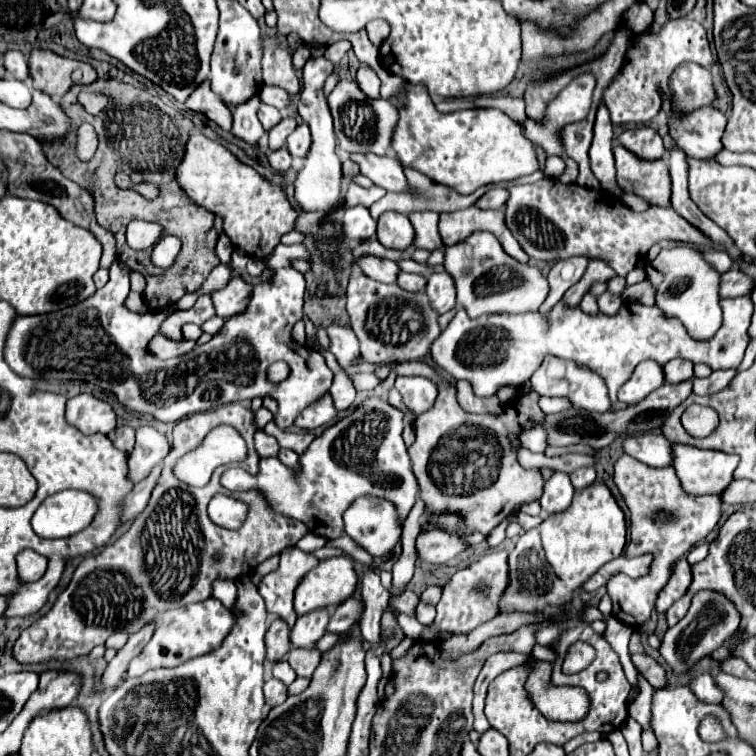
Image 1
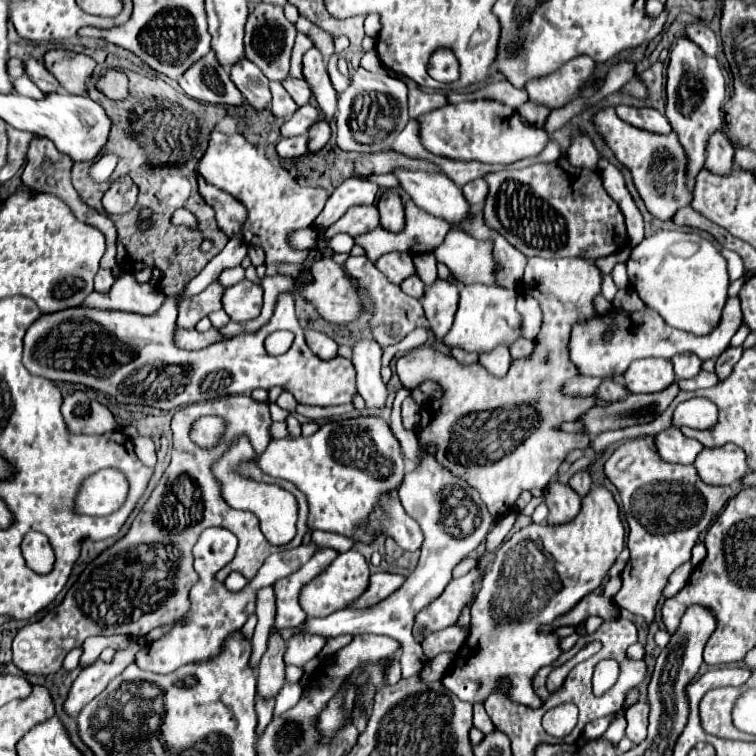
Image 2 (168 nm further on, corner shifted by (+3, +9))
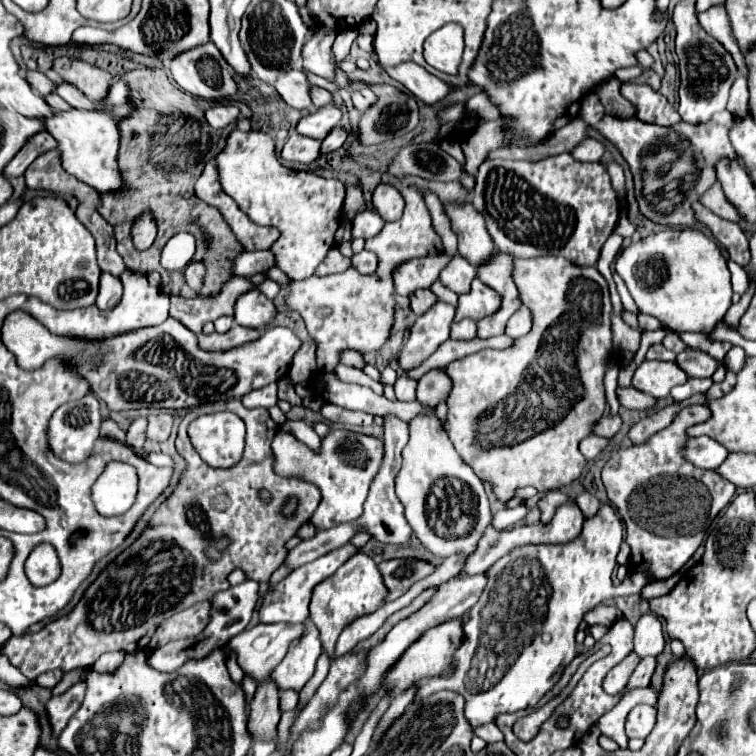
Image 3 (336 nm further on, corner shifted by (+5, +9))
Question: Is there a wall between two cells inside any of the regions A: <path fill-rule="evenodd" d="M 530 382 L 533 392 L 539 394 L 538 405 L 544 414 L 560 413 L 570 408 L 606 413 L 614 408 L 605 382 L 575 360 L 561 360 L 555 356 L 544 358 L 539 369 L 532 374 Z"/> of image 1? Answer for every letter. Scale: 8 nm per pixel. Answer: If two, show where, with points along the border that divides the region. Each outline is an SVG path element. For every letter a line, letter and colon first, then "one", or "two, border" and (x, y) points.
A: two, border (539, 396), (565, 398), (572, 407)

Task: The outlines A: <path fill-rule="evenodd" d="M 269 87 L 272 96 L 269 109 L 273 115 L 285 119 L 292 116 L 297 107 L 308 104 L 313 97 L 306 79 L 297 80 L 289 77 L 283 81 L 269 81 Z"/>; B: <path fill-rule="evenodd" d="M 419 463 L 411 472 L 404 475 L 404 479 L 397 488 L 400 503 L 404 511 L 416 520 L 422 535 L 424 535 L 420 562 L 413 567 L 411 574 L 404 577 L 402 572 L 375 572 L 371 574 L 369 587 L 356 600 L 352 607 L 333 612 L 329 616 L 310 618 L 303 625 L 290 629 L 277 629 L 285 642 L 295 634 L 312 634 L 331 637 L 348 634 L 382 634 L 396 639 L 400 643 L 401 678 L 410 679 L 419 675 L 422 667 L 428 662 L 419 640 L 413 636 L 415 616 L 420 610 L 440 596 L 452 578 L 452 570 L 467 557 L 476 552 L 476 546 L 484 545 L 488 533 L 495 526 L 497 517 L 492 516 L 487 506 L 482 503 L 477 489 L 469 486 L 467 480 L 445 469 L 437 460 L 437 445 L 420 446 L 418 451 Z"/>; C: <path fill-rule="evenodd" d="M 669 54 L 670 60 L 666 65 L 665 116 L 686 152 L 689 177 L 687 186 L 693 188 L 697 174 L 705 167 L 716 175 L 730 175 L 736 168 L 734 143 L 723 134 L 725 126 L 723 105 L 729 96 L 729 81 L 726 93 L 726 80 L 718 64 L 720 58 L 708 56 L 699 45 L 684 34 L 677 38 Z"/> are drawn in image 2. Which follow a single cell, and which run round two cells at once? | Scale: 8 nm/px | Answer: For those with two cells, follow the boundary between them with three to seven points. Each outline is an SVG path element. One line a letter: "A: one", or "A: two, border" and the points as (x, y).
A: two, border (283, 81), (282, 86), (297, 106)
B: two, border (406, 577), (395, 591), (378, 603), (368, 607), (352, 607)
C: two, border (722, 131), (718, 130), (708, 138), (703, 163), (705, 166)

